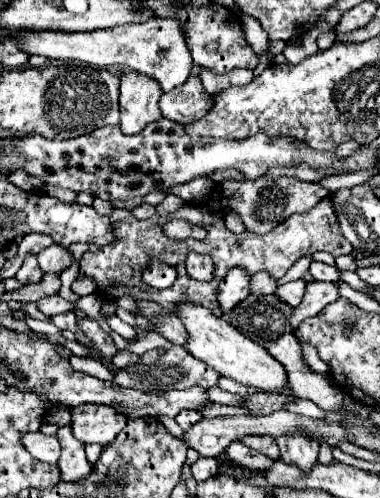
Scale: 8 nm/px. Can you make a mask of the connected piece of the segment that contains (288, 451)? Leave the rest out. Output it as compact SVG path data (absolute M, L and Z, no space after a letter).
M281 436L277 440L281 460L285 464L297 464L301 470L311 470L317 464L319 442L307 436Z

